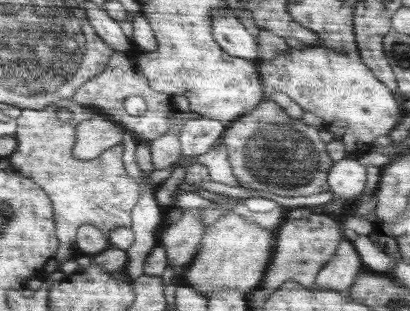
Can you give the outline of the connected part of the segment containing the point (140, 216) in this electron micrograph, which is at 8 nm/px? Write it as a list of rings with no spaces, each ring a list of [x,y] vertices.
[[[145,175],[145,181],[141,184],[141,198],[133,208],[132,225],[129,227],[134,234],[134,243],[128,249],[129,261],[125,270],[128,280],[134,281],[143,275],[144,261],[158,246],[156,230],[162,222],[164,209],[155,199],[155,189],[149,184],[150,176]]]

